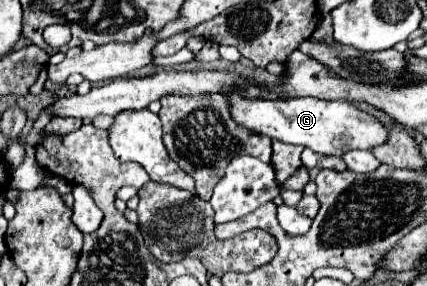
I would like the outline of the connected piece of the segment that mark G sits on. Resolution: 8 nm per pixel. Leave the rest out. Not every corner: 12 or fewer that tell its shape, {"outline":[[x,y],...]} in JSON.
{"outline":[[226,94],[232,118],[324,156],[372,150],[388,128],[352,102]]}

